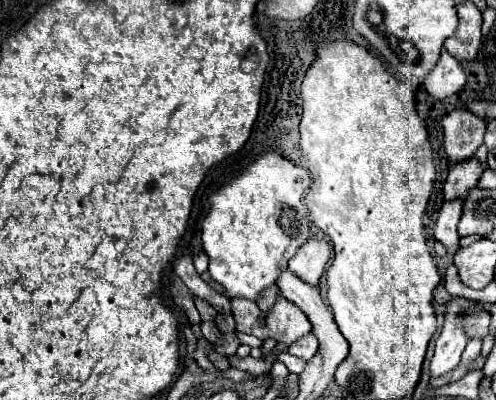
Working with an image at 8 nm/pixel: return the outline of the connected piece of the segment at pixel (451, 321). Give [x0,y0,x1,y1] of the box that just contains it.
[431,297,475,377]

